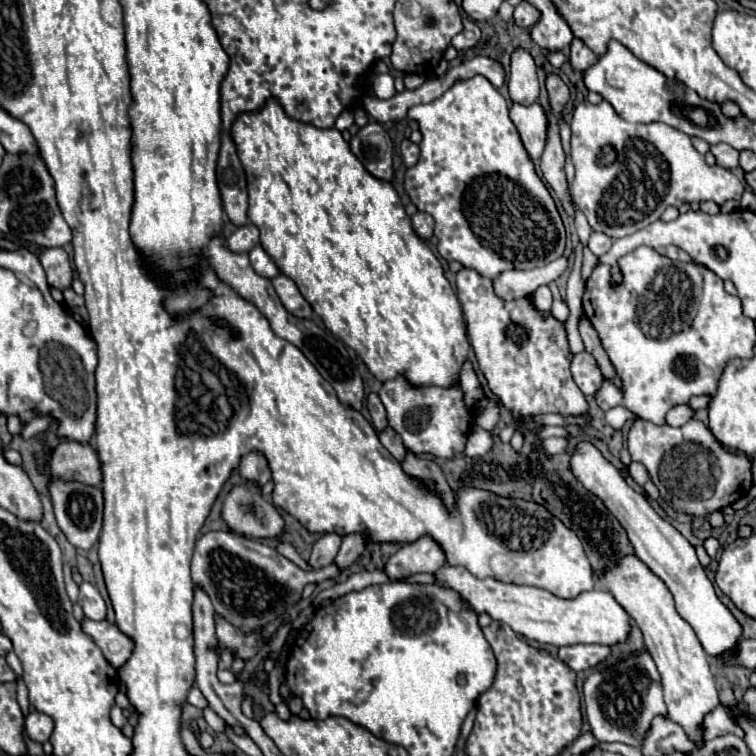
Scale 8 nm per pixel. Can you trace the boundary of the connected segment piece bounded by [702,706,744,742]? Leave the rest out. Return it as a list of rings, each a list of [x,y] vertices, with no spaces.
[[[716,706],[714,712],[710,712],[706,718],[704,718],[704,724],[702,724],[702,732],[704,732],[704,742],[716,738],[716,736],[722,736],[722,734],[736,734],[736,736],[744,736],[742,728],[734,722],[734,718],[730,716],[730,712],[724,708],[724,706]]]

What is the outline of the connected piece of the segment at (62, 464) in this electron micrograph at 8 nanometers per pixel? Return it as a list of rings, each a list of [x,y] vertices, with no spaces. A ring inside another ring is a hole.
[[[62,442],[50,460],[50,470],[54,476],[64,480],[78,480],[84,484],[98,486],[102,482],[102,462],[98,452],[90,444],[82,442]]]

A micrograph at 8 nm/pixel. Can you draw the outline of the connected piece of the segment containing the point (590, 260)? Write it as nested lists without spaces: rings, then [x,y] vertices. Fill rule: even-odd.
[[[584,248],[583,254],[583,263],[581,269],[581,277],[584,281],[586,281],[591,275],[593,269],[598,264],[598,258],[594,254],[592,254],[589,248]]]

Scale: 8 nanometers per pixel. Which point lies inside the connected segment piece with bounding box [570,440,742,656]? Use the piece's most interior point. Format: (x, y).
(657, 543)

